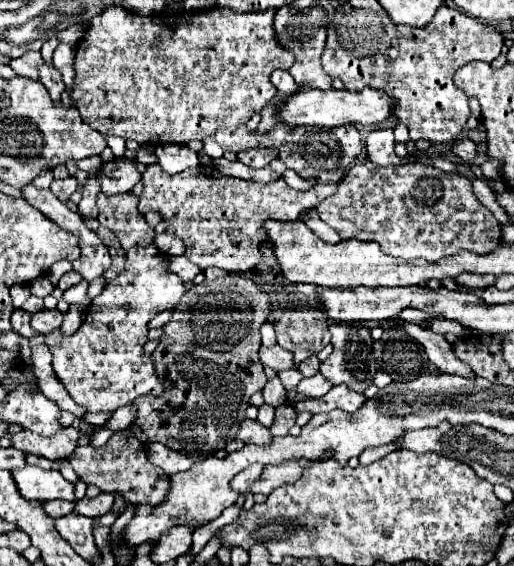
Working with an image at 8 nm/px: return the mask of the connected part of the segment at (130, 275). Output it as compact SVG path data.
M100 192L96 220L120 240L128 258L126 268L114 280L106 282L106 288L92 300L82 326L74 334L66 336L60 330L54 330L52 334L46 334L46 346L52 352L56 378L64 384L74 402L88 412L108 412L134 402L138 396L160 396L164 392L152 356L144 352L148 322L162 310L174 310L186 292L186 286L170 272L168 262L160 258L160 250L154 244L156 232L138 212L138 196L132 192L106 196Z

